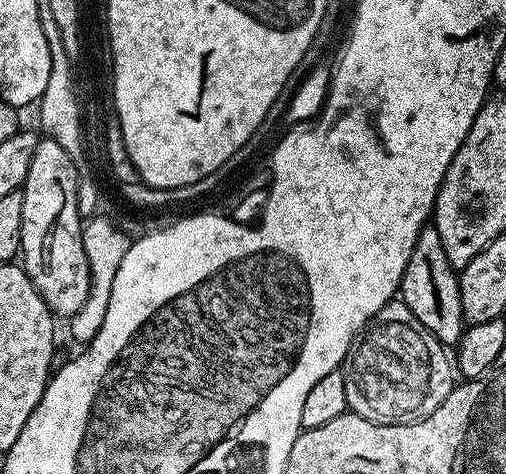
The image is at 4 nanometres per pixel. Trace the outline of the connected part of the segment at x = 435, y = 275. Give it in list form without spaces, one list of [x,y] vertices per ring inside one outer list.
[[[422,226],[415,246],[411,248],[411,260],[407,260],[407,268],[403,272],[399,298],[407,308],[411,308],[411,312],[415,312],[415,320],[423,324],[425,334],[429,338],[438,338],[446,348],[456,347],[467,325],[459,296],[460,283],[458,271],[451,260],[447,260],[447,252],[443,252],[443,240],[439,240],[436,226]]]

